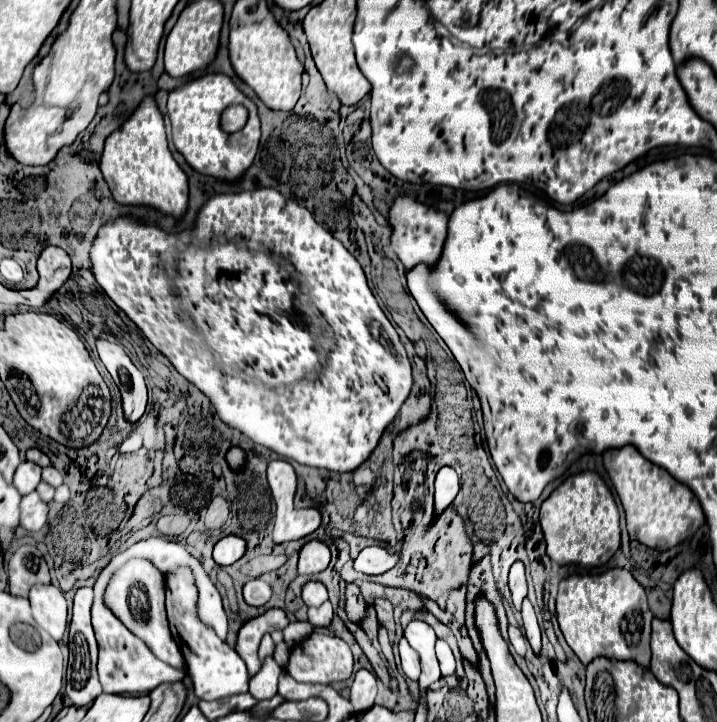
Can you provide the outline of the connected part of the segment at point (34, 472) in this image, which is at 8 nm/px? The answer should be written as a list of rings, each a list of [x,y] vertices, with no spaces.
[[[29,460],[21,462],[17,472],[15,472],[15,478],[13,478],[13,486],[25,496],[25,494],[31,494],[35,492],[35,488],[39,486],[41,482],[41,468]]]

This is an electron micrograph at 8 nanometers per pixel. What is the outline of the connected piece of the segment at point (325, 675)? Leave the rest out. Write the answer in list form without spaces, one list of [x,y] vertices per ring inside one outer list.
[[[313,632],[309,638],[305,638],[291,650],[285,672],[291,674],[297,682],[311,682],[311,684],[331,684],[349,680],[349,676],[353,674],[353,654],[351,648],[341,638],[325,632]]]

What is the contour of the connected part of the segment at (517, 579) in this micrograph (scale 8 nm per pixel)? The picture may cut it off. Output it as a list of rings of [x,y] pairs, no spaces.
[[[515,562],[509,570],[509,588],[513,596],[513,604],[519,610],[523,596],[527,596],[527,580],[525,580],[525,566],[523,562]]]

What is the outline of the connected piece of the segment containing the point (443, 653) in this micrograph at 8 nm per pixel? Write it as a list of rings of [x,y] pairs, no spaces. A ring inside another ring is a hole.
[[[437,640],[437,659],[439,661],[442,676],[449,676],[455,673],[456,661],[447,642]]]

